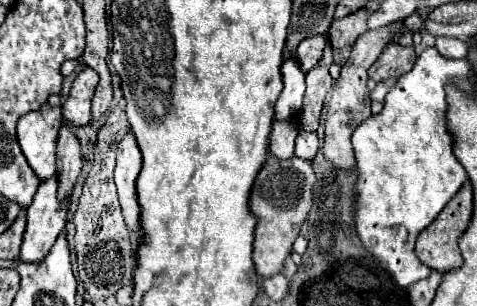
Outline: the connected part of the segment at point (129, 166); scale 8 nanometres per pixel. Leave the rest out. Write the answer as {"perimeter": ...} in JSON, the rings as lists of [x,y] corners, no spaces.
{"perimeter":[[[128,133],[118,145],[114,179],[116,179],[118,199],[120,199],[120,205],[122,205],[122,215],[124,215],[126,227],[138,239],[142,239],[140,209],[138,209],[138,195],[136,195],[136,177],[140,173],[140,167],[142,167],[140,149],[136,145],[134,135]]]}

